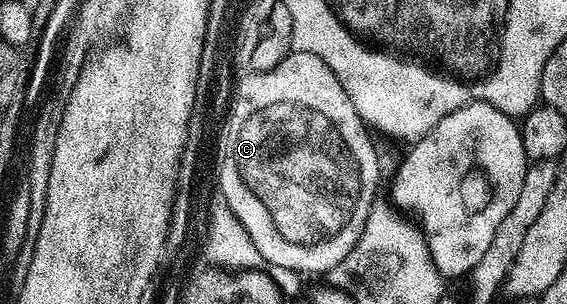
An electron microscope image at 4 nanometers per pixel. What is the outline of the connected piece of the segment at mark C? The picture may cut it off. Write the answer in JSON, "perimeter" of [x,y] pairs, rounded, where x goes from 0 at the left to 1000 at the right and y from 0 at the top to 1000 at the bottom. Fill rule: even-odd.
{"perimeter":[[[511,164],[510,178],[499,188],[499,201],[492,201],[492,214],[485,214],[474,234],[432,240],[427,250],[425,263],[416,263],[414,283],[409,289],[409,329],[402,378],[386,441],[386,546],[381,553],[379,579],[386,625],[393,635],[393,648],[400,648],[407,694],[436,753],[450,813],[464,842],[466,862],[476,865],[476,872],[473,868],[476,882],[485,878],[481,885],[513,888],[526,898],[538,898],[538,891],[577,898],[591,872],[598,872],[598,859],[605,859],[605,845],[612,845],[623,829],[626,793],[633,793],[633,780],[640,766],[647,701],[667,651],[665,586],[672,576],[672,549],[665,539],[665,497],[658,487],[656,451],[660,454],[660,447],[654,441],[653,421],[633,385],[626,345],[619,345],[619,319],[612,319],[605,280],[598,280],[598,253],[591,253],[591,240],[584,240],[584,227],[575,207],[563,201],[563,188],[556,188],[556,174]],[[474,720],[481,730],[483,766],[496,783],[496,803],[478,816],[476,826]]]}

